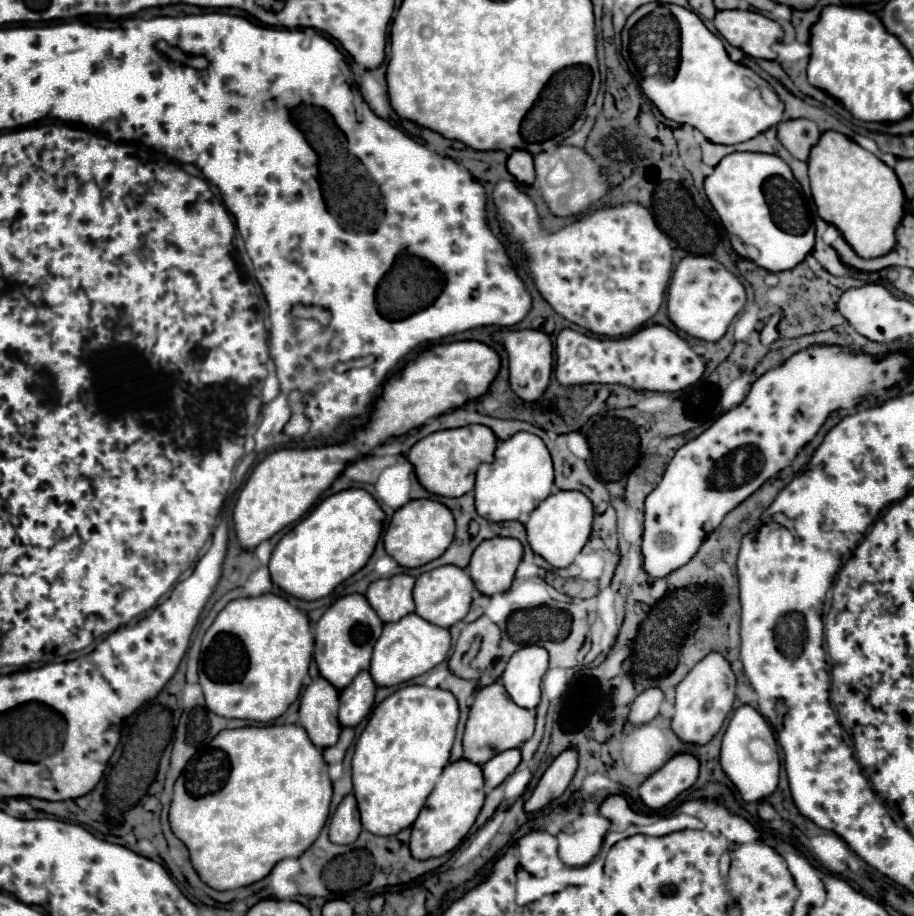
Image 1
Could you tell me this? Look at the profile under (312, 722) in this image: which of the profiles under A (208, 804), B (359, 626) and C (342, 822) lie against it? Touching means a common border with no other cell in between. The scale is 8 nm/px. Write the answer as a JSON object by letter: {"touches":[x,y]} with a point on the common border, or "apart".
{"A":{"touches":[309,737]},"B":{"touches":[329,683]},"C":"apart"}

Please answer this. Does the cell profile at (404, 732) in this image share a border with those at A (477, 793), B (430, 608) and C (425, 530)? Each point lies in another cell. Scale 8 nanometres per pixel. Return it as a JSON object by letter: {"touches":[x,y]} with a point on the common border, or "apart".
{"A":{"touches":[429,793]},"B":"apart","C":"apart"}

